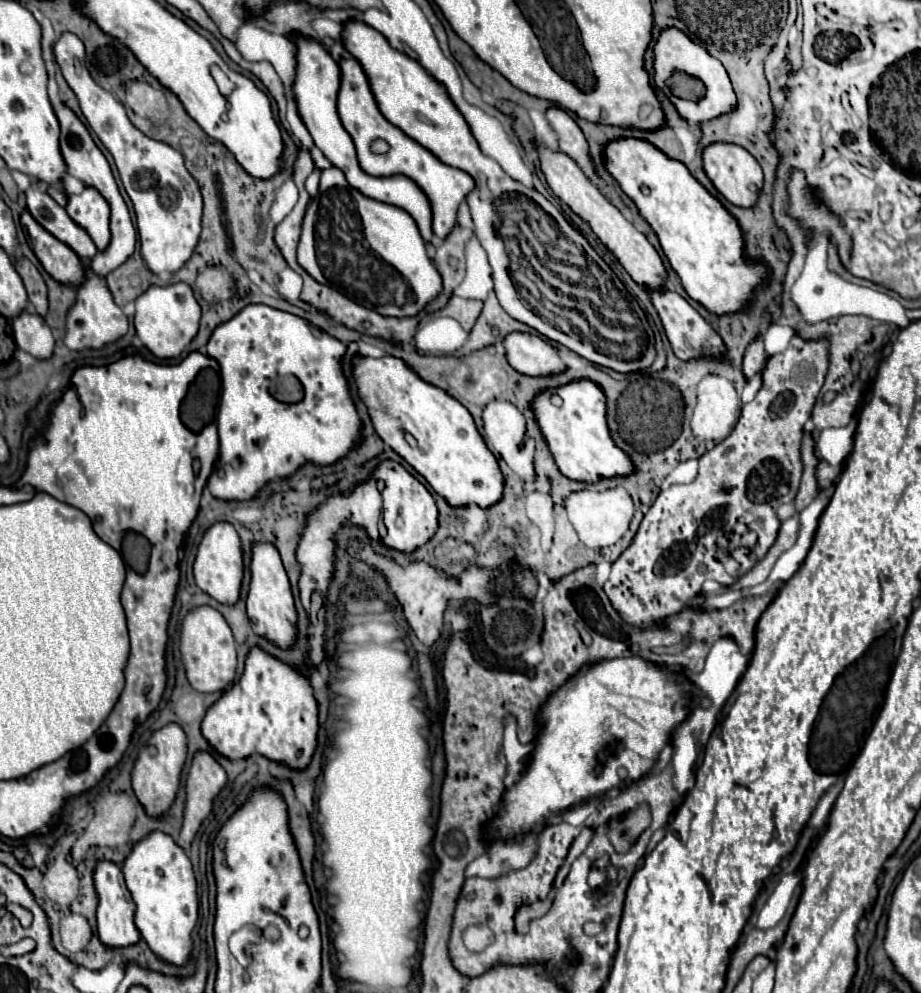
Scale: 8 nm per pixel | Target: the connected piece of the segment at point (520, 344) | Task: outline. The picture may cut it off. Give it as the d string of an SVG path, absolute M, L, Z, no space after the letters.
M508 333L504 347L510 365L524 375L554 375L566 367L554 349L532 333Z

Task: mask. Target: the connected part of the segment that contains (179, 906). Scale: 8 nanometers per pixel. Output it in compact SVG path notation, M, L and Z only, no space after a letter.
M152 831L124 859L124 879L136 903L134 923L150 949L164 961L184 965L192 951L190 933L198 919L198 895L192 863L184 849L166 833Z

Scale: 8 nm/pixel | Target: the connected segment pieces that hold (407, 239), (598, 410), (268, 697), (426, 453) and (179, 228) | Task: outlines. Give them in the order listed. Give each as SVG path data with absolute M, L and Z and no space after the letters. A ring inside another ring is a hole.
M338 167L322 169L318 199L308 205L298 263L322 285L346 293L358 305L386 317L418 315L442 291L440 273L426 255L414 219L350 187Z
M574 379L568 385L558 387L558 395L564 399L562 407L552 405L546 393L536 393L532 399L532 411L560 473L568 479L586 483L596 483L600 477L630 475L634 469L632 461L614 445L606 427L606 397L600 385L590 379Z
M320 609L308 627L308 669L296 669L260 647L250 649L242 677L222 693L202 721L202 735L218 753L228 759L244 759L260 753L298 769L310 763L318 733L318 705L310 675L324 659L324 629L324 611Z
M354 355L352 375L358 385L358 397L364 403L372 419L372 425L376 433L382 437L382 441L388 443L400 457L404 457L434 487L434 491L440 493L452 507L462 507L462 505L472 505L472 503L480 507L490 507L502 499L504 479L496 463L496 457L490 453L490 449L486 449L486 443L482 441L470 411L460 401L456 401L444 389L426 383L406 361L396 359L392 355L384 355L378 359ZM402 429L414 435L416 447L408 445Z
M62 33L62 37L54 45L54 55L64 79L78 97L80 109L88 125L100 137L100 141L106 145L106 149L116 161L120 179L136 211L140 253L148 269L154 273L178 271L190 259L198 243L202 219L200 187L184 167L182 153L166 143L146 137L130 123L124 105L92 79L86 67L84 43L74 33Z

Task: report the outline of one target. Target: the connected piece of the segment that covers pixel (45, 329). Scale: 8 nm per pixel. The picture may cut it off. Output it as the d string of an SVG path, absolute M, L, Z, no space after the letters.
M22 311L10 319L14 341L20 349L36 359L48 359L54 351L54 335L46 321L38 313Z

